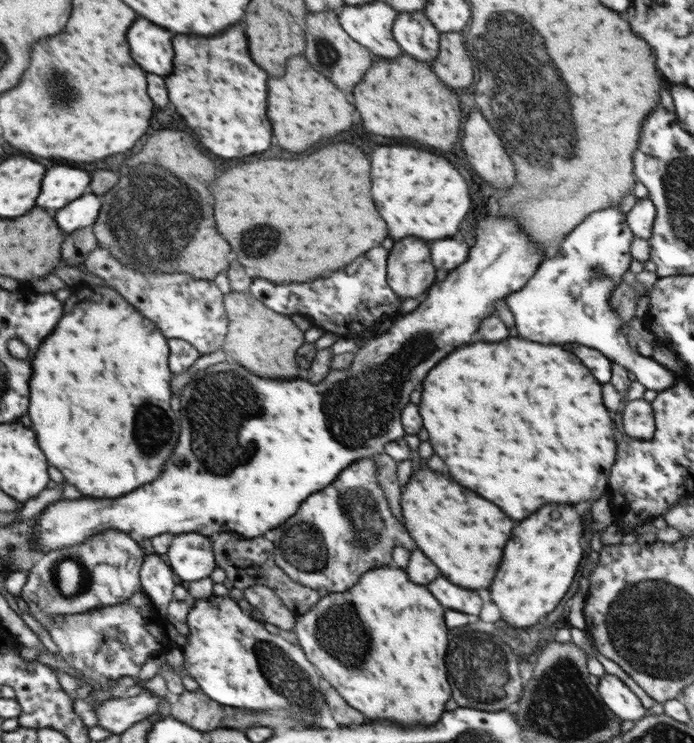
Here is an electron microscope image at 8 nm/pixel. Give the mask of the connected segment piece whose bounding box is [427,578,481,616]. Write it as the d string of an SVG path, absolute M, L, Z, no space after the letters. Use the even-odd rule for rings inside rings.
M435 578L431 580L427 586L431 586L431 594L435 594L435 598L439 598L439 602L443 602L443 606L463 612L463 614L479 614L481 610L481 600L477 596L475 590L465 590L459 588L451 582L447 582L445 578Z

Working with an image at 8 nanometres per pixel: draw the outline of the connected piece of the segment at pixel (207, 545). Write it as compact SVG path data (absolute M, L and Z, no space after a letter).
M196 532L174 535L166 559L185 585L209 578L218 567L214 538Z

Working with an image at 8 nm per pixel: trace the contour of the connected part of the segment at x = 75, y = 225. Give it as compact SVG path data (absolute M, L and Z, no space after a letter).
M85 194L81 200L71 202L67 210L61 210L55 218L59 218L59 226L69 234L88 226L94 226L101 212L101 198L95 194Z

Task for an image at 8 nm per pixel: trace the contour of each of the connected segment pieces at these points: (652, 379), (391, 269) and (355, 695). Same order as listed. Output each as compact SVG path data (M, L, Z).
M618 206L597 210L597 213L592 213L564 237L559 249L551 257L543 259L538 264L537 272L522 289L505 297L505 306L513 314L515 328L521 338L531 338L531 342L547 342L547 344L575 342L575 344L594 348L610 362L620 364L626 371L632 372L636 381L644 387L659 392L677 382L673 380L675 374L654 361L652 357L639 355L629 347L626 339L629 325L608 306L611 290L615 290L621 284L619 274L623 274L629 268L629 260L632 259L629 258L630 242L633 238L634 233L627 227L625 215Z
M419 238L397 240L391 248L391 262L387 262L386 270L386 278L391 278L390 290L395 290L402 300L420 296L435 280L429 248Z
M379 567L363 573L350 589L340 593L325 593L318 601L319 606L315 606L315 610L309 609L302 616L296 617L294 632L297 645L305 652L306 659L317 668L321 678L327 680L351 708L359 710L369 720L377 718L377 720L389 720L389 722L407 724L407 726L435 724L445 708L445 702L451 698L451 690L449 690L449 682L445 676L445 662L443 662L445 652L447 652L447 628L443 624L443 608L427 592L427 588L409 582L408 574L399 567Z

